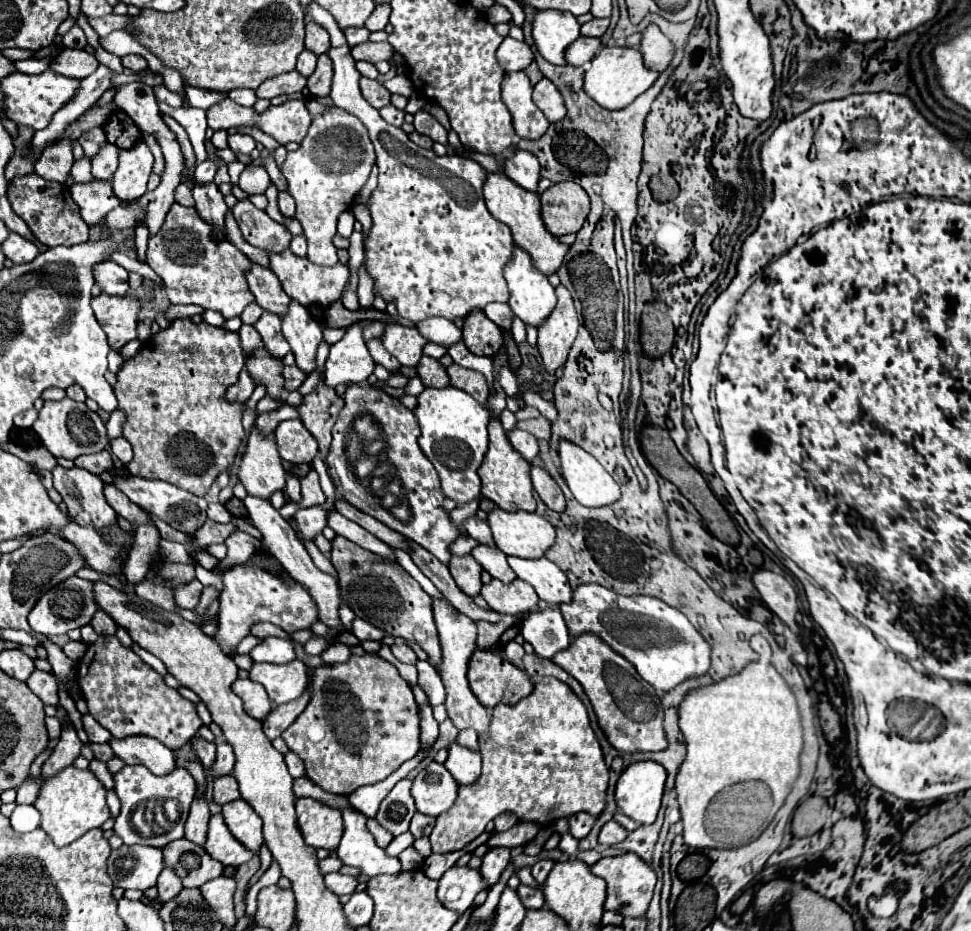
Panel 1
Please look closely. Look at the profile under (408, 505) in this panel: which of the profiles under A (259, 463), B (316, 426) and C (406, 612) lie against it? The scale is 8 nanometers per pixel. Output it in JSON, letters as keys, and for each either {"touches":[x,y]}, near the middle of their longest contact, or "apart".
{"A":"apart","B":{"touches":[332,428]},"C":"apart"}

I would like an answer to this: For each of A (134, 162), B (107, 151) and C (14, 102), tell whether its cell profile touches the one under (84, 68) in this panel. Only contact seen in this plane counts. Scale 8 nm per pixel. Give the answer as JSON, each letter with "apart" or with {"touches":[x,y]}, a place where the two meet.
{"A":"apart","B":"apart","C":{"touches":[64,75]}}

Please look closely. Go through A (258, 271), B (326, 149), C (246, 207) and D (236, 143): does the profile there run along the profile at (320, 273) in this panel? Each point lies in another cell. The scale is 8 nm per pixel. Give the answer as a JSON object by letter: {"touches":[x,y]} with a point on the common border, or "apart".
{"A":{"touches":[280,283]},"B":{"touches":[318,264]},"C":{"touches":[277,252]},"D":"apart"}

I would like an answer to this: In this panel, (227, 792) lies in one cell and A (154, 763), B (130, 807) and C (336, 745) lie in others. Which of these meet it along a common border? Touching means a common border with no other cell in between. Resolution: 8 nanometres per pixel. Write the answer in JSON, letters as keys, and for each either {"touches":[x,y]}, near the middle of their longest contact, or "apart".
{"A":"apart","B":"apart","C":"apart"}

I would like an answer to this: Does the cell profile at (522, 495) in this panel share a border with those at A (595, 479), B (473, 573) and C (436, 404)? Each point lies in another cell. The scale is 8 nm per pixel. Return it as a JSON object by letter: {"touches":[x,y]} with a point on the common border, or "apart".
{"A":"apart","B":"apart","C":{"touches":[480,465]}}

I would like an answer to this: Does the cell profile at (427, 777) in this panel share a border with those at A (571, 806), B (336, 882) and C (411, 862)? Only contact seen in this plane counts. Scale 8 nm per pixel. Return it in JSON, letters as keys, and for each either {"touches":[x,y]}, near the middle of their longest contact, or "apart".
{"A":{"touches":[452,804]},"B":"apart","C":"apart"}

